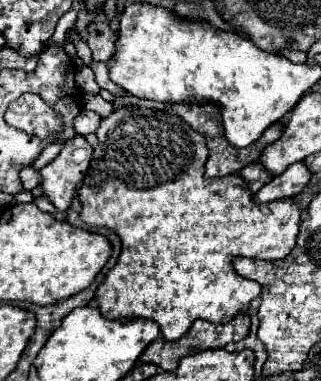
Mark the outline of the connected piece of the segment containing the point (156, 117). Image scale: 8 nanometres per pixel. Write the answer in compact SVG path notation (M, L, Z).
M124 106L102 120L96 136L100 144L94 148L90 170L78 190L82 204L80 218L88 226L104 226L116 232L122 240L120 258L94 296L100 314L108 320L150 318L160 326L164 340L178 340L198 318L212 324L228 324L236 314L246 312L250 302L260 296L262 286L238 276L232 268L232 258L286 258L298 236L300 208L292 200L254 204L252 192L238 174L212 180L204 178L208 158L204 136L166 112Z

